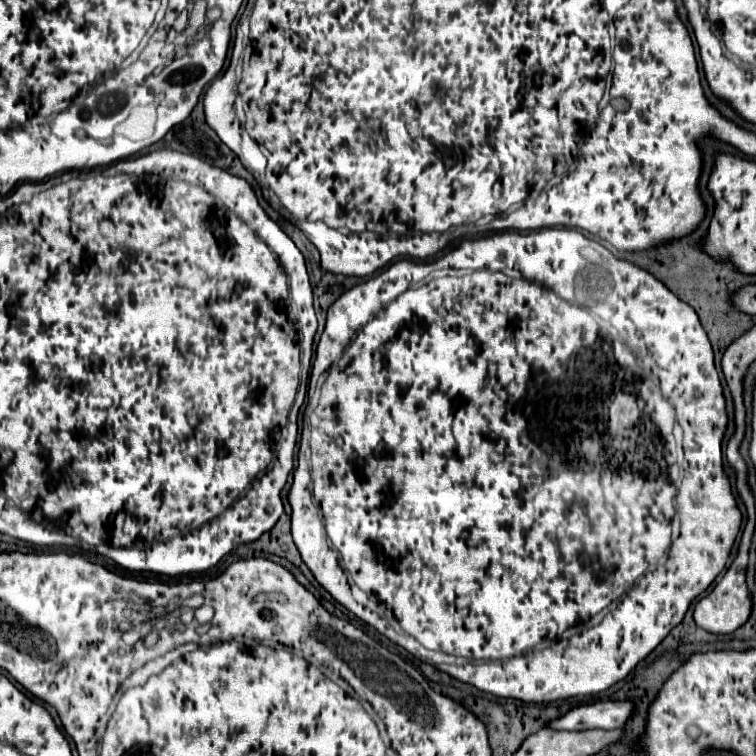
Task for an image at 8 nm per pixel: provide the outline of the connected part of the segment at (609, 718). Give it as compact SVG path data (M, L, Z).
M596 702L572 708L564 716L548 722L552 730L616 730L622 728L632 714L632 702Z

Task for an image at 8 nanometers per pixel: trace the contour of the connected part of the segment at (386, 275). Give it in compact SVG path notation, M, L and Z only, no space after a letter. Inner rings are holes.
M548 228L548 230L538 230L538 232L528 232L526 236L520 234L520 232L504 232L498 236L496 242L492 242L494 250L492 254L488 252L490 256L490 266L488 268L480 268L472 274L466 274L466 276L460 276L460 278L440 278L440 280L432 280L432 282L424 282L430 272L434 272L436 268L444 268L446 262L444 258L436 260L436 262L414 262L414 260L398 260L394 264L390 264L384 272L380 272L378 276L370 278L368 282L362 282L358 286L354 286L352 290L344 292L328 310L328 320L326 320L326 328L320 336L320 344L318 344L318 350L316 350L316 360L312 364L312 374L310 374L310 388L316 386L318 378L330 368L330 376L326 378L324 386L322 386L322 396L320 396L320 404L318 408L312 408L307 405L303 413L303 428L302 430L302 442L300 442L300 452L298 458L298 467L294 471L294 480L292 482L292 488L288 490L288 502L292 506L292 536L294 536L294 544L298 546L300 550L300 556L302 560L308 564L308 568L312 570L314 578L332 594L334 600L338 600L344 608L348 608L350 612L354 612L360 620L364 620L366 624L370 624L372 628L376 628L380 634L384 634L388 640L396 642L398 646L406 648L408 652L420 660L431 664L442 672L448 672L450 676L458 678L460 682L468 682L472 686L476 686L478 690L482 692L488 692L488 694L494 694L494 696L500 696L500 698L516 698L516 700L524 700L524 702L552 702L552 700L564 700L564 698L572 698L572 696L588 696L588 694L598 694L606 688L610 688L612 684L616 684L618 680L626 678L634 666L644 660L664 638L666 634L682 622L690 602L702 594L712 582L714 578L726 568L726 562L728 562L728 554L732 550L732 544L736 540L736 534L740 530L740 522L742 522L742 514L736 506L736 500L734 500L734 494L730 490L730 484L728 484L728 476L724 474L722 470L722 438L724 438L724 432L726 432L726 424L728 424L728 416L726 416L726 400L724 400L724 394L722 394L722 386L720 386L720 380L718 380L718 372L716 372L716 366L714 366L714 354L712 354L712 346L710 346L710 340L704 332L704 328L700 326L700 320L696 316L696 312L686 304L682 302L678 296L674 296L660 280L656 280L652 274L648 274L646 270L634 266L632 262L626 262L626 260L616 260L616 256L606 250L604 246L600 246L598 242L594 240L588 240L584 238L580 232L576 230L558 230L558 228ZM504 270L516 270L516 276L510 278L504 274ZM584 308L597 309L596 312L602 317L602 323L604 326L600 326L600 322L594 318L594 314L590 314L588 310ZM348 346L356 346L356 352L362 354L362 360L356 360L356 356L352 356L352 348ZM634 354L646 362L646 366L652 370L652 374L660 380L660 386L658 386L658 380L650 374L648 368L642 368L636 364L636 358ZM488 408L494 408L494 414L480 414L480 410L488 410ZM666 436L670 436L670 480L668 480L668 442L666 442ZM642 444L644 444L644 450L650 450L650 456L656 456L652 458L650 464L642 464ZM346 570L350 572L350 576L354 578L356 586L368 594L370 600L376 602L376 606L366 606L366 604L360 604L354 594L352 594L352 588L348 584L348 574ZM600 614L600 622L598 624L590 624L590 620ZM550 642L560 642L560 648L546 648L546 644Z

